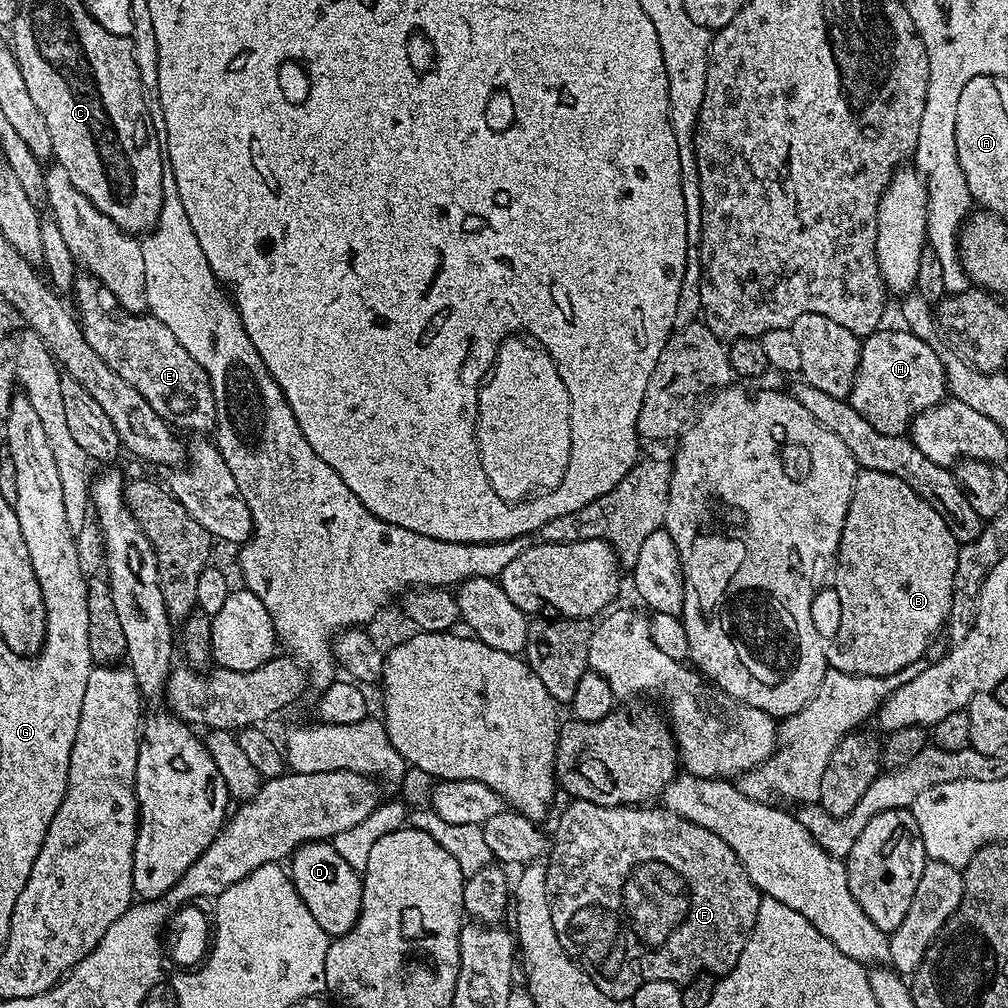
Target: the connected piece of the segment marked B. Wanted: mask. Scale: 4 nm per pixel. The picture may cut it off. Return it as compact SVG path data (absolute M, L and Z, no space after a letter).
M860 468L856 473L850 510L846 510L846 526L842 526L840 549L836 551L834 562L844 562L844 570L854 572L856 578L858 570L862 570L862 580L868 580L868 590L872 588L870 598L874 602L882 602L884 590L886 608L882 608L882 620L878 618L872 630L868 630L868 646L858 646L858 650L846 652L844 660L834 658L836 670L855 676L889 676L914 662L924 660L928 643L935 638L936 631L939 628L941 631L948 622L959 553L960 545L956 543L954 534L950 534L950 526L942 522L942 514L938 514L930 502L910 490L910 486L906 486L906 482L894 474Z

